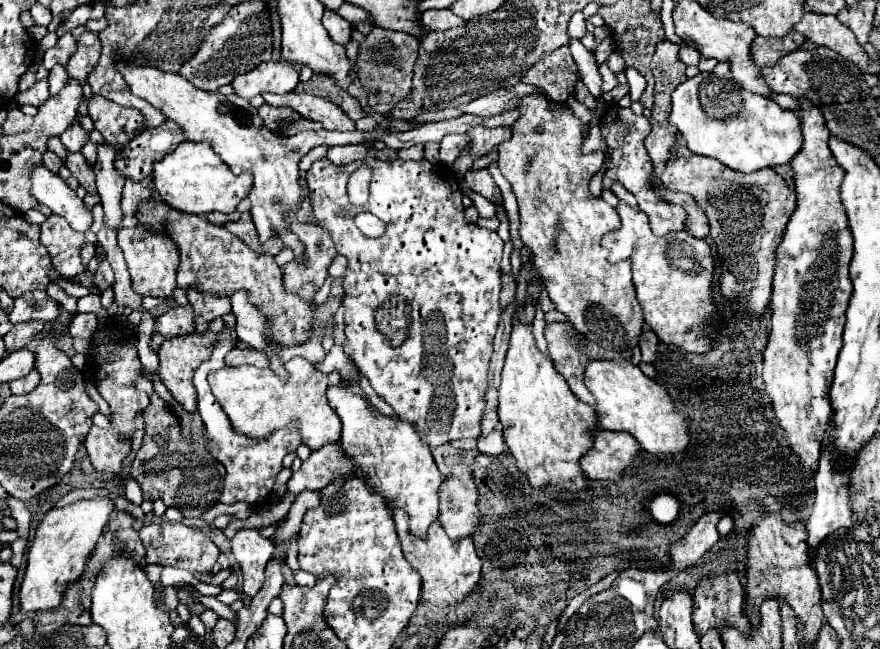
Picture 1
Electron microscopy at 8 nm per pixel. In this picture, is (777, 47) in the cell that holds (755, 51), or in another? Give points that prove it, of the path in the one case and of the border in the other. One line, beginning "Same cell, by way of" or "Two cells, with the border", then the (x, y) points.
Same cell, by way of (766, 46)

